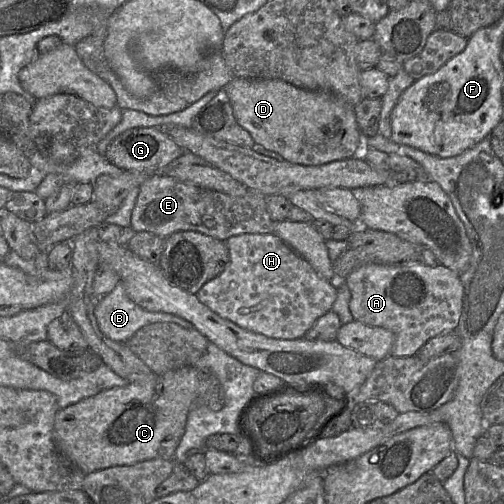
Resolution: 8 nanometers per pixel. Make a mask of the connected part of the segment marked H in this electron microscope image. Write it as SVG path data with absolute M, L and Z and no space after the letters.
M242 234L232 236L225 242L230 254L227 267L195 294L201 303L220 317L270 338L295 340L302 338L319 317L332 310L337 288L318 275L302 256L275 234Z

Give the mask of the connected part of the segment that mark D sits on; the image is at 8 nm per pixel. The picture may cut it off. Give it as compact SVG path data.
M232 78L224 89L230 99L237 123L250 133L256 144L280 154L288 162L318 166L351 159L354 158L355 152L363 143L354 107L330 92L306 90L278 79L245 78Z

